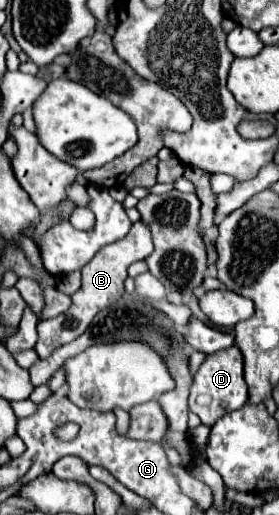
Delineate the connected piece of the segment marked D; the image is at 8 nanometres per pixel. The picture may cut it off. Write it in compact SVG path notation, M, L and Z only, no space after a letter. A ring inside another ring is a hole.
M233 345L229 349L207 355L207 359L201 363L199 371L193 377L189 409L201 419L203 425L211 427L219 417L235 409L241 409L245 403L247 403L247 383L243 379L243 355L239 347Z

